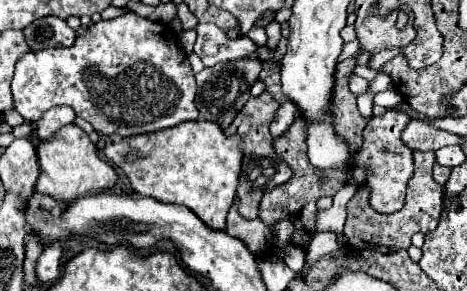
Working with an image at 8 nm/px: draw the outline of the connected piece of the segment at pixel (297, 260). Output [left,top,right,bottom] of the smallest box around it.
[283,244,306,272]

